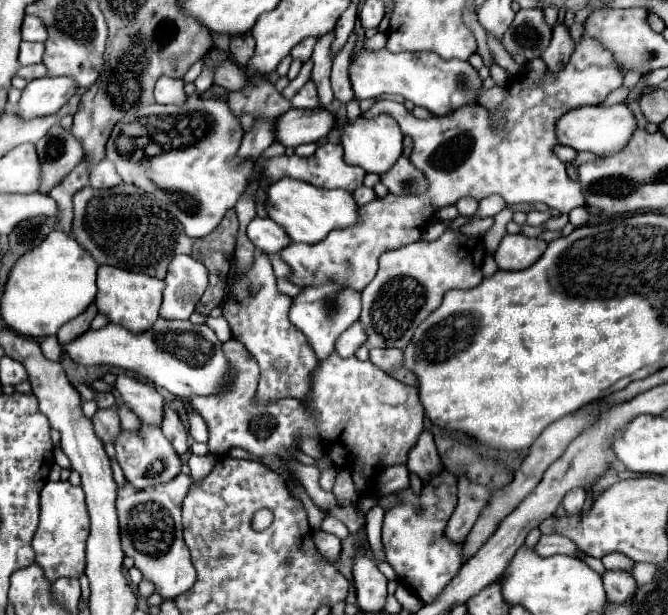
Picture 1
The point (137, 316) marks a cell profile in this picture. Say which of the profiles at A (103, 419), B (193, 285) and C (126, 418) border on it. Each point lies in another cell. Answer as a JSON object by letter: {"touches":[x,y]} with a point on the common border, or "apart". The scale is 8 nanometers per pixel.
{"A":"apart","B":{"touches":[162,297]},"C":"apart"}

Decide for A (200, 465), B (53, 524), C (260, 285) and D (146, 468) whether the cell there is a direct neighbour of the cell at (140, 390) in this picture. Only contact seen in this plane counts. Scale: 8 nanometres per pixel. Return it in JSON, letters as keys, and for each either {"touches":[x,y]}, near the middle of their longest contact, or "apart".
{"A":"apart","B":"apart","C":"apart","D":{"touches":[149,424]}}

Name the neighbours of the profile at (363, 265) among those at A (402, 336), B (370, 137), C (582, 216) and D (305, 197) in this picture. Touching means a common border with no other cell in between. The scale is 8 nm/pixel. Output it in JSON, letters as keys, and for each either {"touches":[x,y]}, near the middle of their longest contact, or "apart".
{"A":{"touches":[386,251]},"B":{"touches":[387,115]},"C":{"touches":[576,207]},"D":{"touches":[331,231]}}

